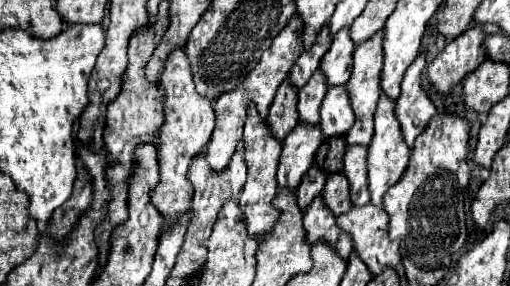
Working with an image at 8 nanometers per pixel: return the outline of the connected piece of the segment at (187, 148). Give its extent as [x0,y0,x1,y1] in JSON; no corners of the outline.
[151,46,215,224]

